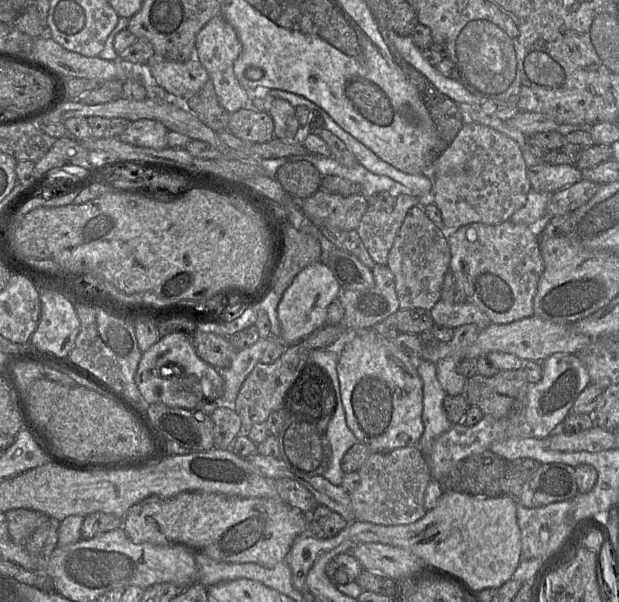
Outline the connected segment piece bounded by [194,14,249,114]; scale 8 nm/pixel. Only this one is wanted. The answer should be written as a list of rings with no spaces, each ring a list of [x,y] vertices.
[[[220,14],[209,20],[196,37],[195,57],[213,81],[220,105],[230,114],[245,109],[249,100],[248,91],[238,82],[233,65],[242,51],[242,45],[234,28]]]

